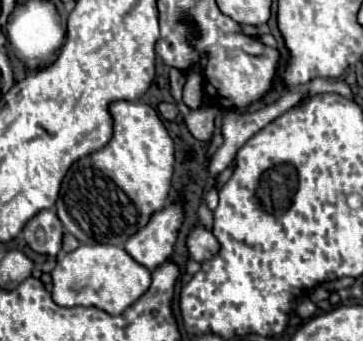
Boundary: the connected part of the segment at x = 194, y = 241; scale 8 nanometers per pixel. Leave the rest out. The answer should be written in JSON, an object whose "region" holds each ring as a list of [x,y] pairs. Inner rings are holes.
{"region":[[[200,225],[200,227],[192,229],[192,233],[188,237],[188,249],[190,249],[192,259],[196,259],[196,261],[202,263],[202,261],[214,257],[218,253],[220,245],[218,245],[216,237]]]}

